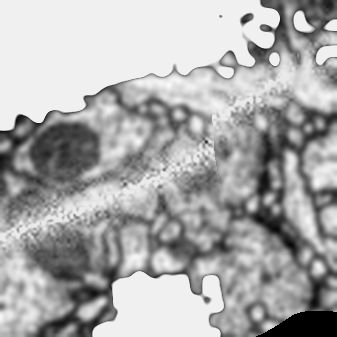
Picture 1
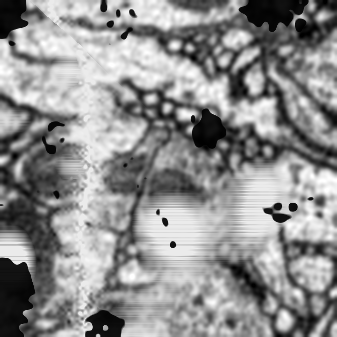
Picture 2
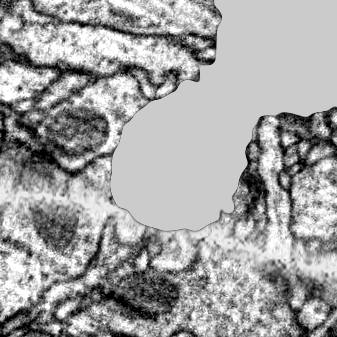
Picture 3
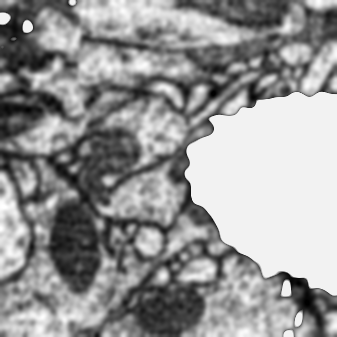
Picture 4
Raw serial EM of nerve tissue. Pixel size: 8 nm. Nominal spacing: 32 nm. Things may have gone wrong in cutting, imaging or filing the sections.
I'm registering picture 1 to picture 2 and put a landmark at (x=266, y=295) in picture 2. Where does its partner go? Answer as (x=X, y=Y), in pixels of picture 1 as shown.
(x=299, y=246)

